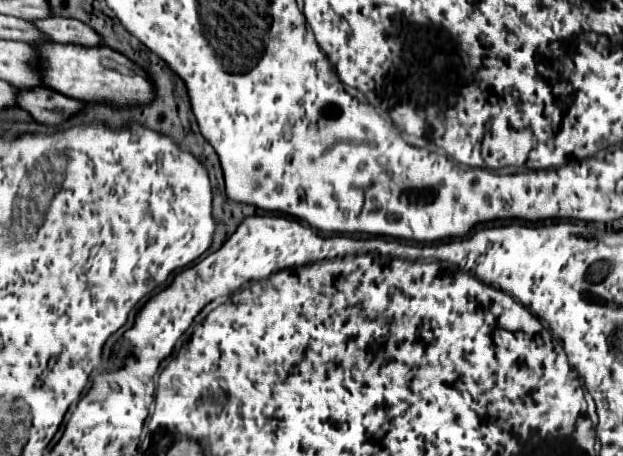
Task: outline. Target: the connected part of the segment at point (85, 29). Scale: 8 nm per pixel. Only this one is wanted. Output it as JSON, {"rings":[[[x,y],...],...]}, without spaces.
{"rings":[[[47,18],[47,20],[37,20],[35,24],[37,28],[41,28],[41,32],[51,36],[51,40],[55,42],[81,44],[87,48],[103,44],[103,38],[93,28],[73,18]]]}

